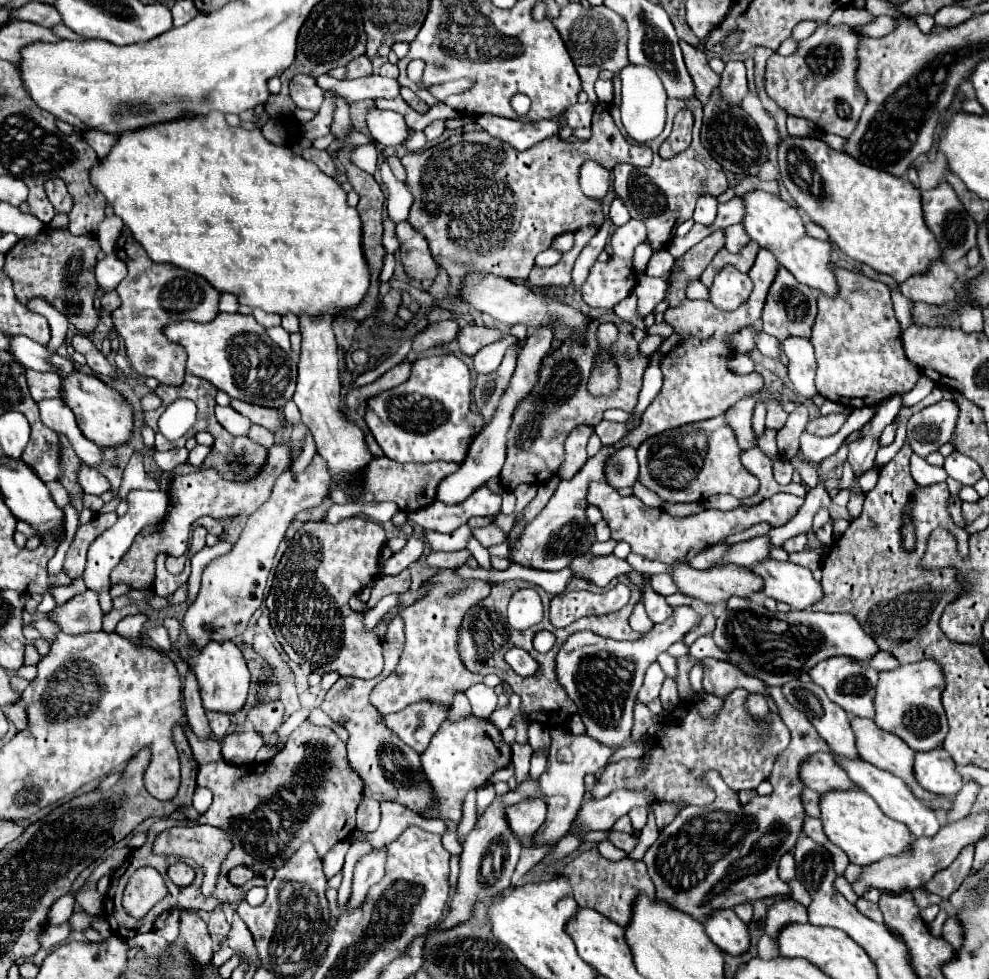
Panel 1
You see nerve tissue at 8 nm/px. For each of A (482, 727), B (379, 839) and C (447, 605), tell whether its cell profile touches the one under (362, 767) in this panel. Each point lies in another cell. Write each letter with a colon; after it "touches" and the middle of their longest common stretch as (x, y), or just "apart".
A: touches (428, 785)
B: touches (402, 805)
C: touches (393, 671)

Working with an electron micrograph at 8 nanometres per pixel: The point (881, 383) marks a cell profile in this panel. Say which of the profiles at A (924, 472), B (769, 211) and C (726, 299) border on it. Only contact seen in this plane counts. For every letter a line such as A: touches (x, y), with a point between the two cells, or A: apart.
A: apart
B: touches (835, 282)
C: apart

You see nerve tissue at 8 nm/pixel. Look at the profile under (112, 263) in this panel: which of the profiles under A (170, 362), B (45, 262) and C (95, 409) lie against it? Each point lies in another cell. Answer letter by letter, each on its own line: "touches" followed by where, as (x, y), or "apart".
A: touches (126, 267)
B: touches (95, 276)
C: apart

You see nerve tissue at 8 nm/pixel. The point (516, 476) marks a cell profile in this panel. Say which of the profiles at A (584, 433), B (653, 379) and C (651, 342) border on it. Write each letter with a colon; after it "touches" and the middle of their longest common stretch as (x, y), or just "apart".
A: touches (566, 440)
B: touches (639, 391)
C: touches (638, 351)

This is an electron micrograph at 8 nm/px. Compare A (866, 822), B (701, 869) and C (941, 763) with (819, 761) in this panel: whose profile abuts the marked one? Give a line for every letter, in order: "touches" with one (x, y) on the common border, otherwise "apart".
A: touches (837, 788)
B: touches (805, 759)
C: apart

